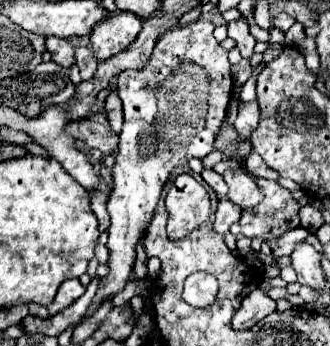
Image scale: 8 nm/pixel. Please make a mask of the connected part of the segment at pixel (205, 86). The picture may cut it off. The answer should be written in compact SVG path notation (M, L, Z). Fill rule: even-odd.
M195 20L185 26L175 26L169 32L165 32L157 44L155 50L147 62L145 68L141 70L125 70L117 76L117 92L123 102L125 110L125 124L119 134L119 148L115 156L115 166L111 170L113 174L113 190L107 202L109 214L111 214L111 226L109 226L109 242L107 248L111 252L109 260L109 276L101 280L99 294L93 300L93 306L89 308L89 314L93 314L93 308L97 308L97 302L101 298L115 296L117 292L123 290L127 284L133 258L135 258L135 244L137 238L141 236L141 230L147 228L151 222L153 210L159 202L161 188L167 182L171 170L175 166L187 164L189 158L205 158L215 146L213 146L213 136L215 130L221 126L229 100L231 100L231 90L233 90L233 78L231 78L231 64L227 58L227 50L221 48L221 44L213 38L215 24L209 20Z

